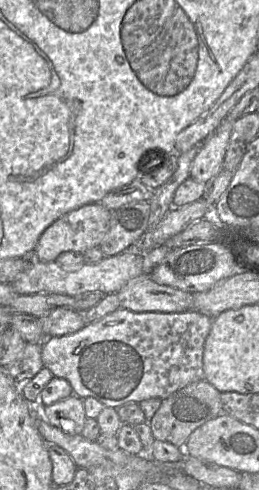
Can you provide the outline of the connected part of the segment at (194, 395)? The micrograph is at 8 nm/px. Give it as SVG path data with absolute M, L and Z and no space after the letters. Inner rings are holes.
M205 379L190 383L163 399L159 409L149 421L156 440L169 442L183 449L190 434L207 421L223 414L221 393Z

